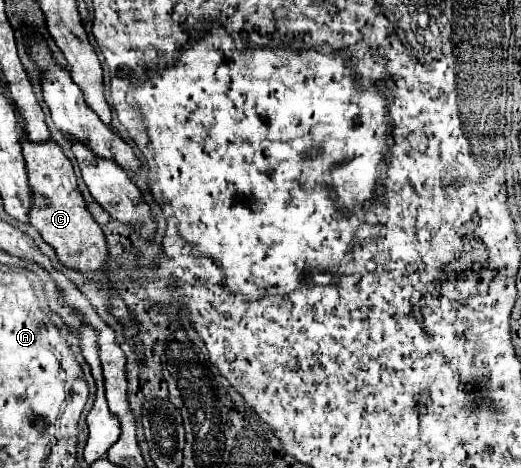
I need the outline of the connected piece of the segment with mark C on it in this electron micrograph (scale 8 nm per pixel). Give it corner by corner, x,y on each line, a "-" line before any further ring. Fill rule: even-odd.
24,142
22,152
26,158
28,178
32,186
32,198
34,206
28,212
30,224
42,234
44,242
54,248
60,262
64,262
66,268
76,272
106,272
106,254
108,244
102,228
98,222
90,216
86,208
86,200
82,198
76,176
72,170
70,160
64,156
62,148
56,142
44,142
44,144
32,144

